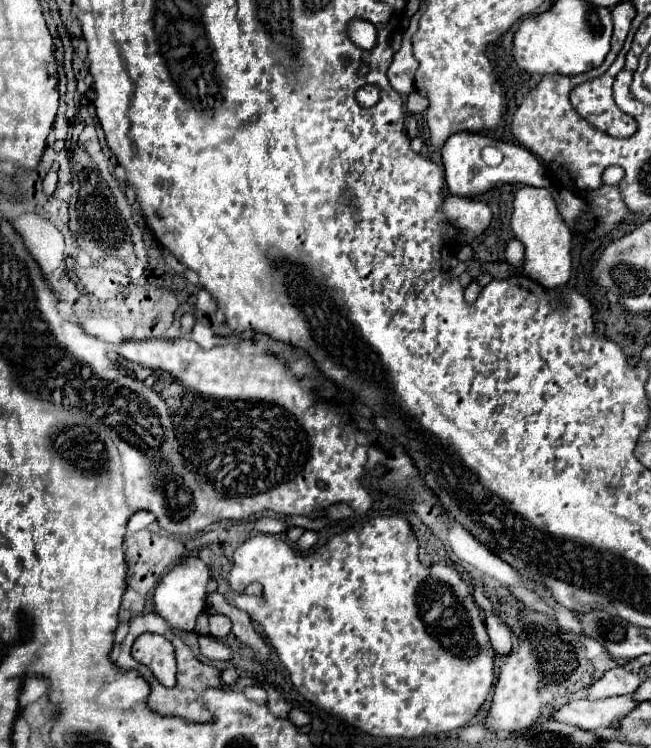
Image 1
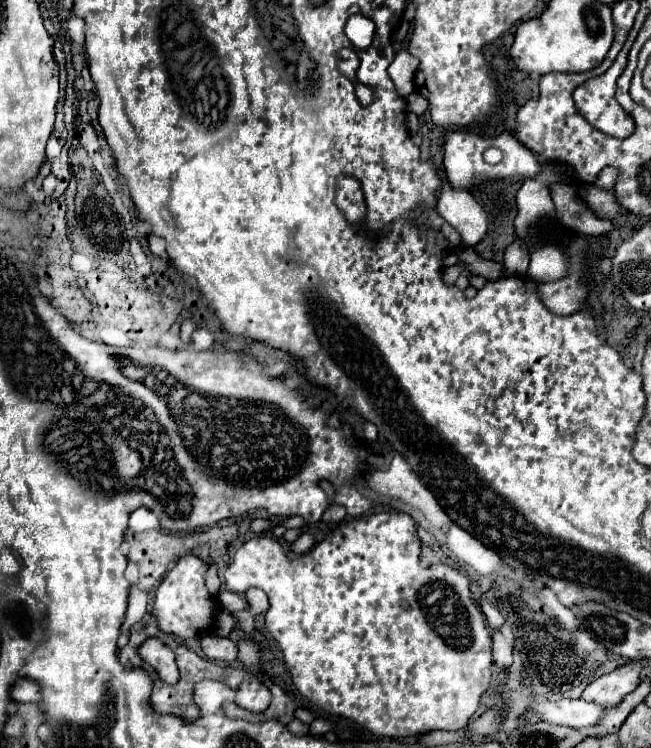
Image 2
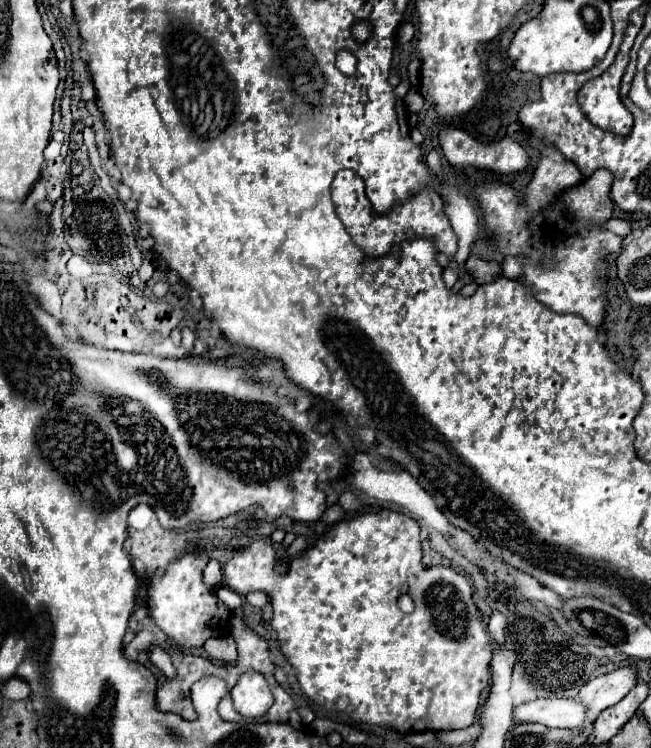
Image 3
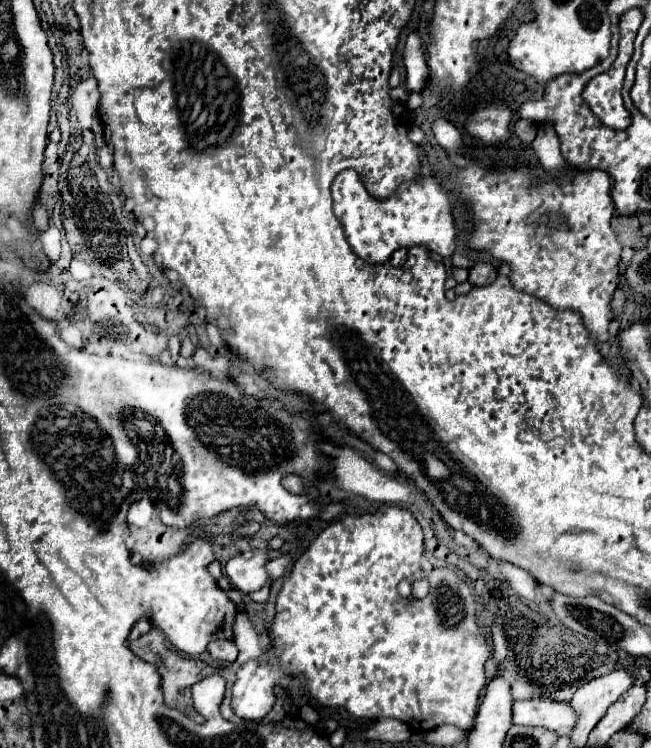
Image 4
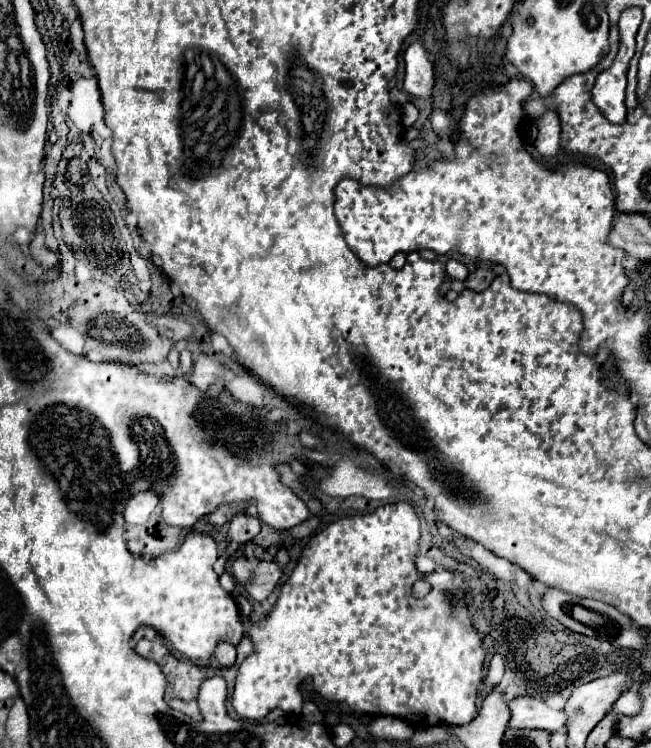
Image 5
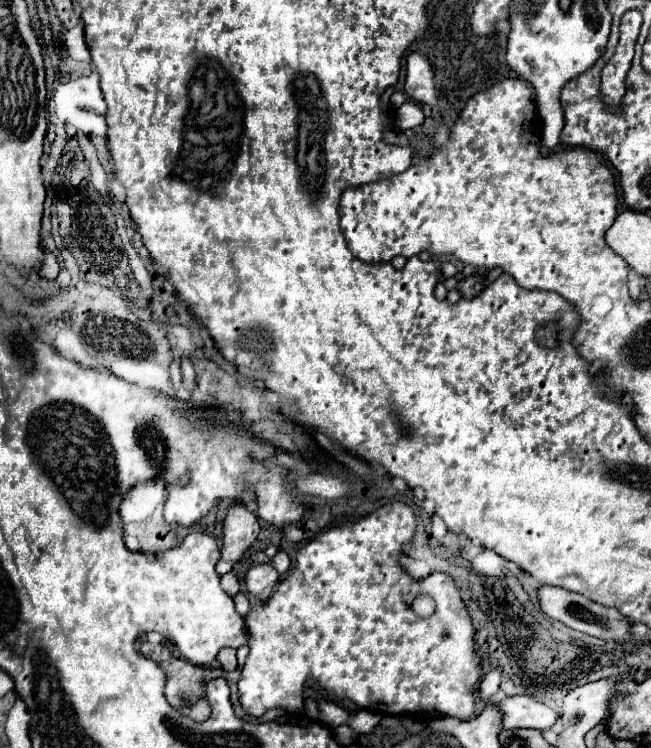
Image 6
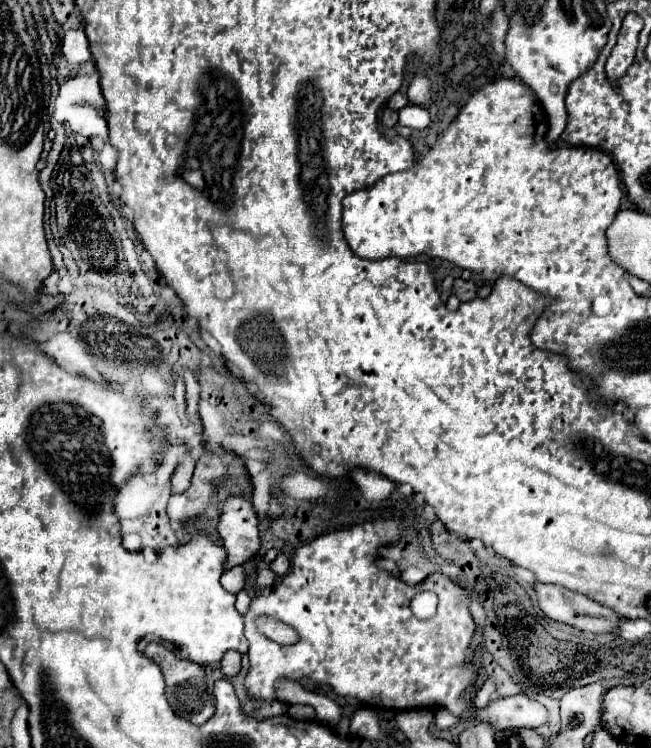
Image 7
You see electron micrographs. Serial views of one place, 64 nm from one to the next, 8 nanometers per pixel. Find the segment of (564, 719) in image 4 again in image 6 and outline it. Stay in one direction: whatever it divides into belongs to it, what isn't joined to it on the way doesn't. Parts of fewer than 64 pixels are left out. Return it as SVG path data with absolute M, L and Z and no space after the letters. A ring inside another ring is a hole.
M510 696L496 702L496 708L502 712L502 728L546 730L558 720L558 714L552 708L532 696Z

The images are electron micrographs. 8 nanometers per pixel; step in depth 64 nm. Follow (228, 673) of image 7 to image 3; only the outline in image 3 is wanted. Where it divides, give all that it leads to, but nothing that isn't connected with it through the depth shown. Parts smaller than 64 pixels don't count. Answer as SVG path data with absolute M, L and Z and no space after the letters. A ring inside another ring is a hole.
M232 636L210 638L210 640L206 640L204 650L214 660L222 660L222 662L234 662L236 660L236 642Z

